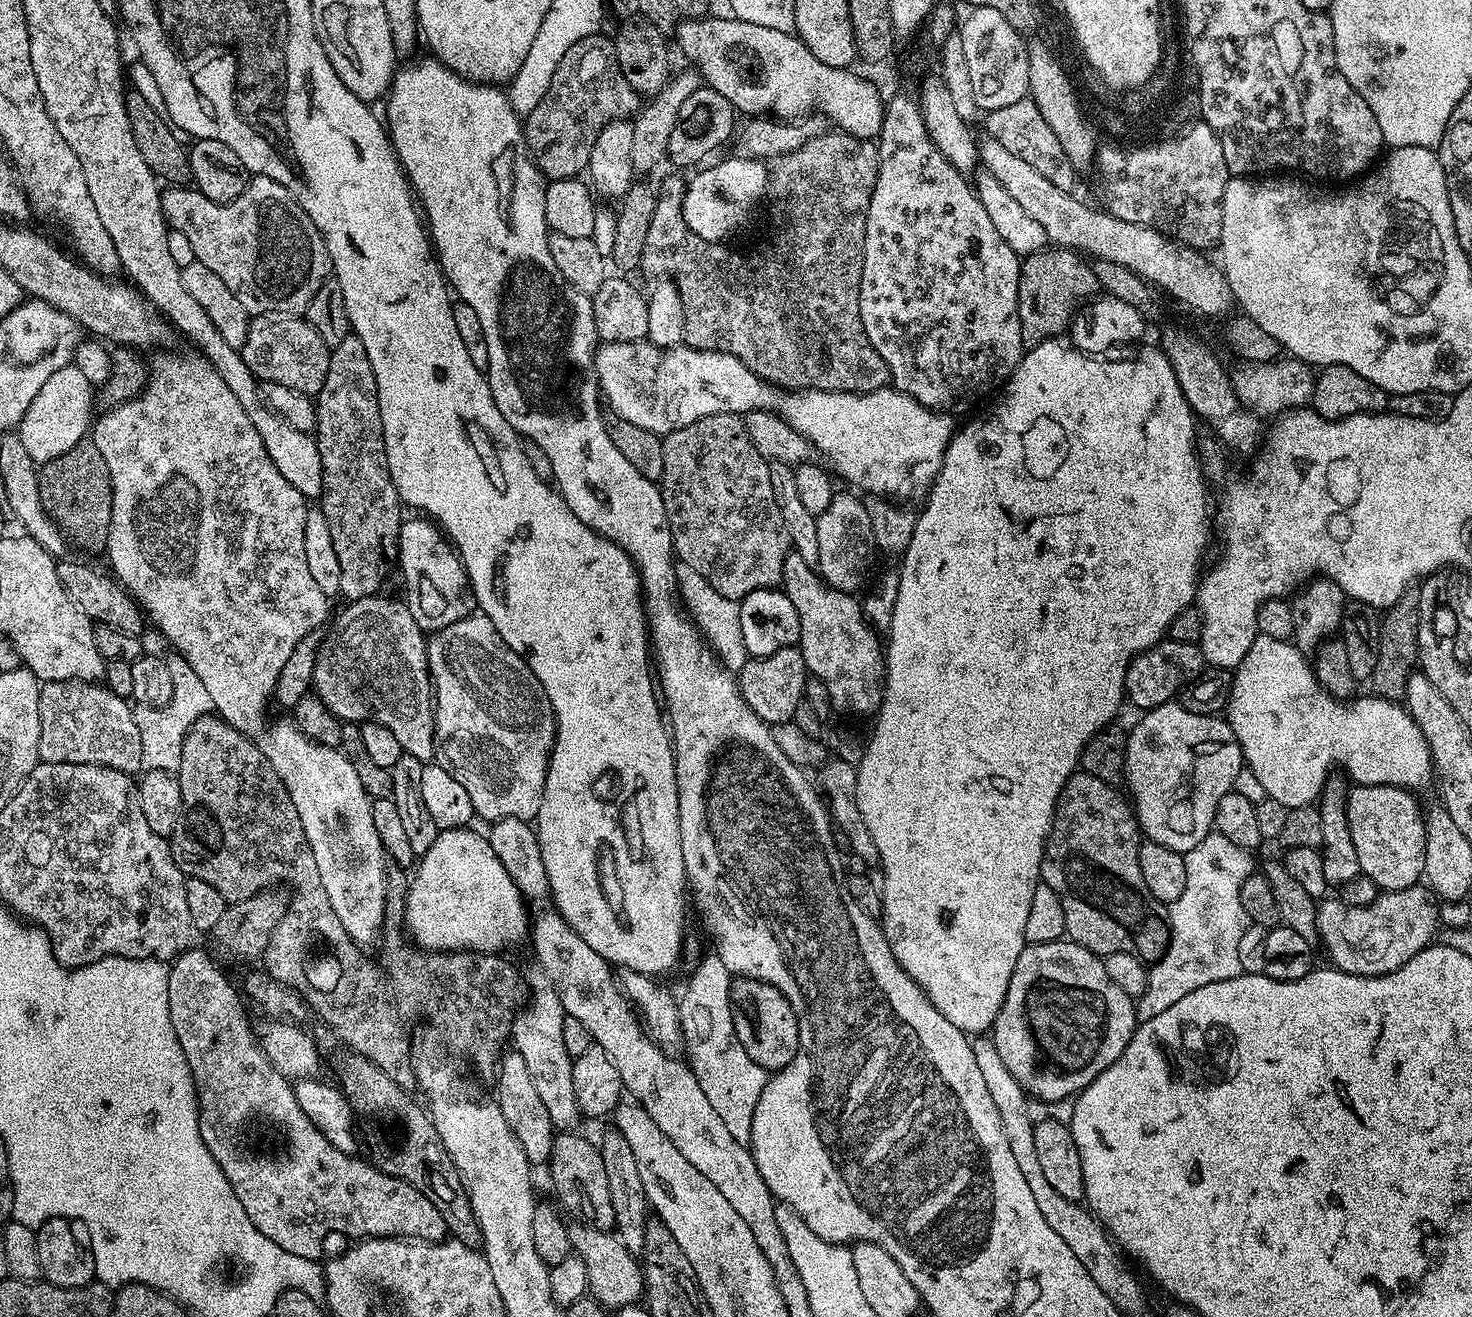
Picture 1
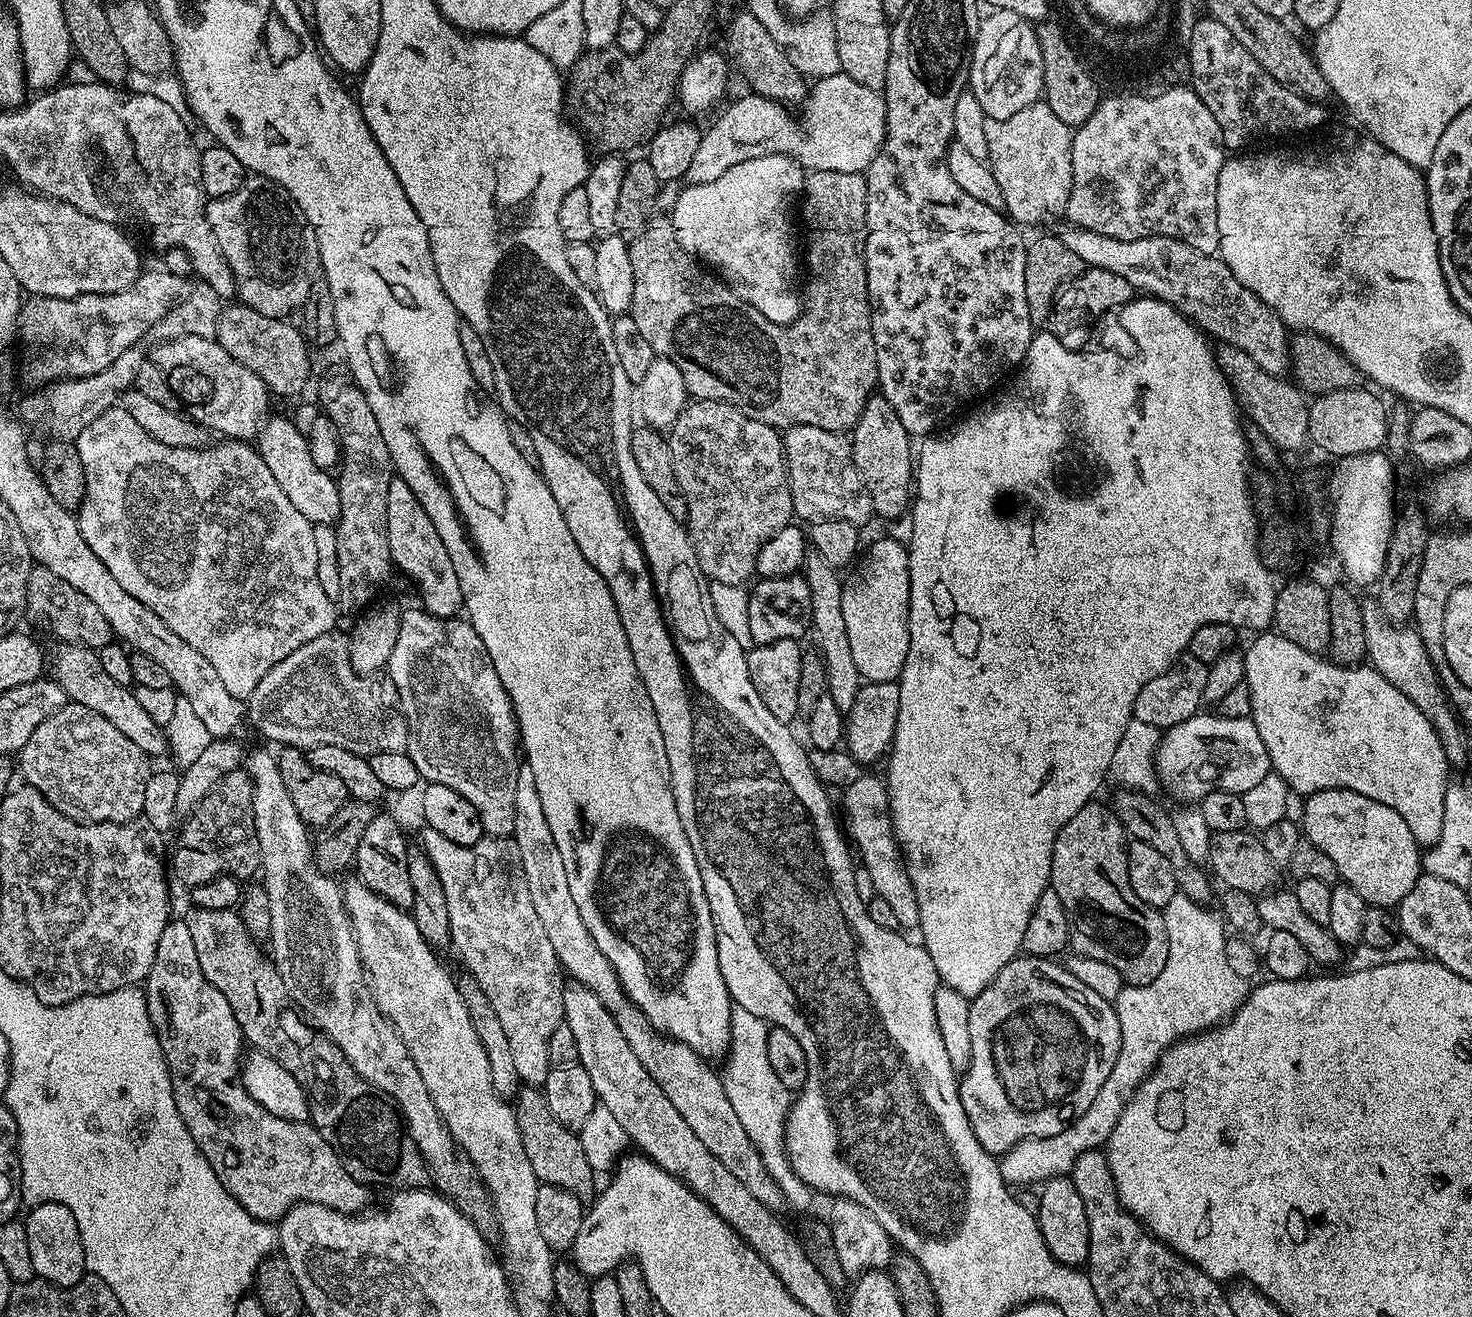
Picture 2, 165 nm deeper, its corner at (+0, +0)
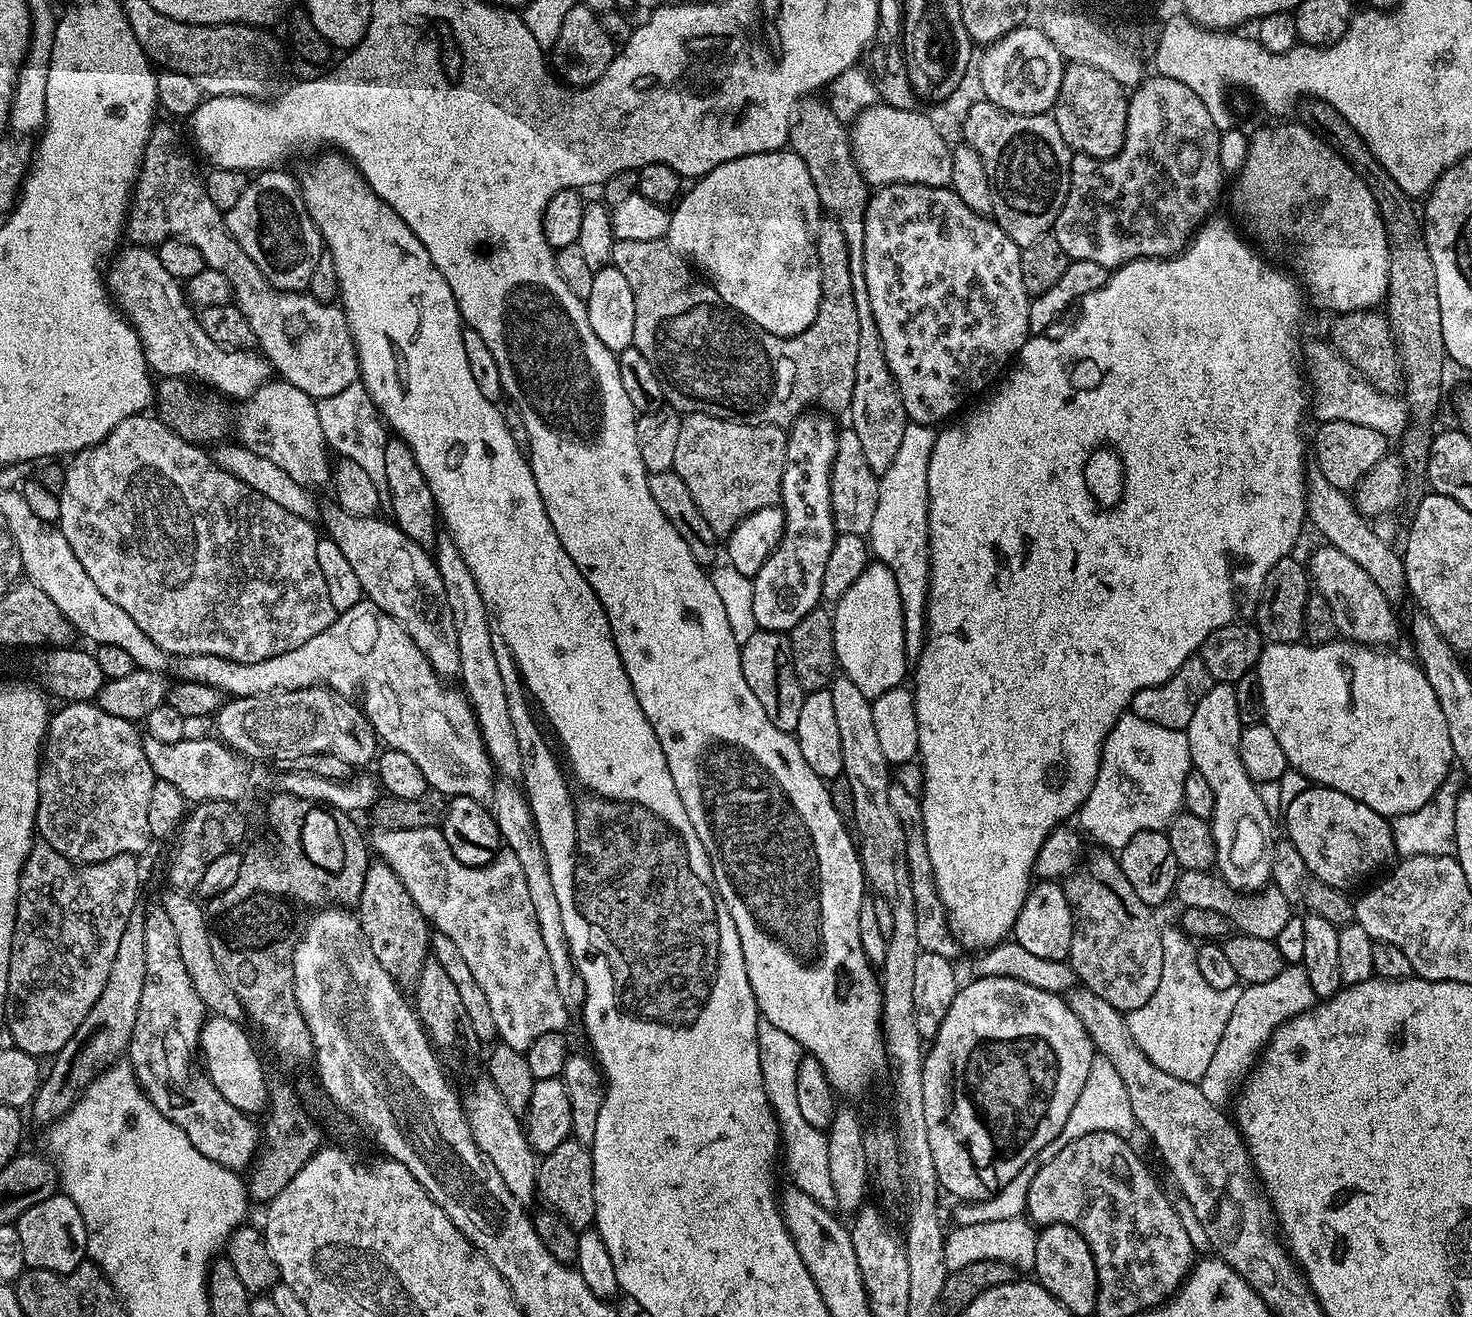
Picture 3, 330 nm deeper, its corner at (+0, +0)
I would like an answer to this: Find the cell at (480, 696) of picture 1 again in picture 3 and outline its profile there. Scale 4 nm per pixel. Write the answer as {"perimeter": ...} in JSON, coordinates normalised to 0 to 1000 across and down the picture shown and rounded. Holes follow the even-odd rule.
{"perimeter":[[[42,408],[41,410],[13,410],[11,412],[11,417],[14,421],[14,431],[16,437],[20,442],[23,442],[23,445],[26,445],[26,448],[29,448],[31,453],[41,463],[42,463],[46,472],[49,473],[50,478],[52,481],[54,480],[58,485],[63,486],[63,490],[74,489],[75,491],[83,491],[83,494],[86,494],[86,497],[88,497],[88,500],[91,500],[93,507],[96,509],[102,509],[103,510],[111,510],[119,513],[120,516],[126,516],[126,518],[137,518],[140,521],[145,521],[150,525],[154,527],[156,529],[160,530],[161,528],[177,528],[178,527],[183,527],[184,525],[191,525],[192,524],[201,524],[202,522],[214,522],[215,520],[219,521],[229,527],[239,527],[241,522],[245,522],[245,525],[247,528],[247,533],[246,532],[246,540],[250,544],[256,560],[263,567],[268,569],[273,569],[273,573],[277,573],[281,579],[284,581],[284,585],[287,585],[287,591],[289,591],[291,598],[296,598],[300,601],[302,605],[306,606],[308,604],[316,604],[317,606],[322,606],[327,609],[334,608],[334,597],[336,595],[336,582],[334,578],[332,576],[332,572],[329,570],[329,563],[326,560],[326,554],[323,551],[323,545],[321,543],[321,538],[317,533],[315,525],[310,524],[309,522],[304,522],[302,517],[297,513],[295,508],[293,508],[293,503],[289,500],[289,497],[287,497],[287,494],[284,494],[284,491],[281,491],[281,487],[279,484],[279,481],[276,481],[276,478],[273,478],[272,473],[267,469],[263,468],[256,459],[253,459],[249,454],[245,454],[243,459],[238,460],[238,463],[230,465],[228,471],[224,475],[221,475],[221,478],[219,478],[219,481],[213,481],[213,484],[211,484],[211,487],[205,487],[205,491],[200,491],[200,494],[194,494],[194,497],[186,497],[186,500],[181,500],[178,503],[159,503],[154,501],[150,498],[145,497],[126,497],[126,498],[118,498],[116,495],[111,495],[107,491],[105,491],[105,487],[102,487],[102,484],[99,484],[99,481],[96,481],[96,478],[94,478],[94,474],[88,469],[88,466],[86,466],[83,463],[83,460],[80,460],[77,457],[75,457],[75,454],[72,454],[72,451],[69,451],[69,448],[67,448],[67,445],[64,445],[64,441],[61,439],[61,436],[58,436],[58,433],[56,433],[56,427],[53,427],[53,424],[50,424],[50,418],[48,418],[48,412],[45,412],[45,409]]]}

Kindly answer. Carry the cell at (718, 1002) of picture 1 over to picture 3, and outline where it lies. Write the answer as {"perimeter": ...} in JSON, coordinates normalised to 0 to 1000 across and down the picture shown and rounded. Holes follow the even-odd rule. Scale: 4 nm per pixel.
{"perimeter":[[[517,774],[515,779],[515,794],[518,806],[518,822],[522,831],[527,851],[530,853],[531,866],[531,884],[533,888],[541,887],[541,893],[537,898],[546,899],[549,902],[548,907],[558,913],[567,912],[567,901],[564,896],[564,873],[563,863],[558,857],[550,855],[548,849],[545,849],[542,841],[542,809],[545,797],[542,791],[534,782],[529,782],[523,775]]]}

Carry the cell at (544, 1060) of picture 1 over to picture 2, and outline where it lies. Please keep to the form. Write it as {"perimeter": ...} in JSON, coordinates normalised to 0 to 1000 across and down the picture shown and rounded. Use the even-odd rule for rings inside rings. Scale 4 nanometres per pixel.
{"perimeter":[[[289,628],[287,631],[287,646],[295,658],[303,679],[306,719],[313,722],[318,734],[316,736],[323,743],[327,755],[333,758],[333,764],[336,764],[336,770],[338,770],[338,776],[341,776],[341,783],[346,791],[354,824],[368,825],[376,811],[371,800],[374,785],[383,777],[385,744],[380,729],[376,724],[376,718],[374,718],[371,706],[365,694],[363,694],[363,684],[360,683],[360,673],[357,673],[357,661],[355,661],[355,648],[352,648],[351,639],[347,636],[329,636],[317,644],[306,639],[306,636],[300,636],[300,633],[294,629]]]}

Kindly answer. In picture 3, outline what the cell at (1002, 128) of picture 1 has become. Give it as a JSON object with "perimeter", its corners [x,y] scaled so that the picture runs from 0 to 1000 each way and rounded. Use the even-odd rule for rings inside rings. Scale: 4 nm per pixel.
{"perimeter":[[[664,76],[664,79],[659,80],[655,88],[654,106],[667,120],[671,138],[674,140],[675,164],[679,174],[695,189],[717,174],[719,162],[724,153],[730,116],[724,105],[721,105],[721,99],[719,99],[714,87],[695,88],[681,84],[672,76]]]}

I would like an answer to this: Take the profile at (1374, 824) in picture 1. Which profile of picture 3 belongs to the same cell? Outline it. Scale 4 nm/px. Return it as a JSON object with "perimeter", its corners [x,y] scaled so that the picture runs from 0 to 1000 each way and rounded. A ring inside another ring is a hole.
{"perimeter":[[[889,597],[871,617],[874,637],[885,648],[889,663],[901,673],[915,675],[916,668],[921,668],[938,659],[949,649],[946,626],[939,618],[925,609],[912,603],[912,600]]]}

